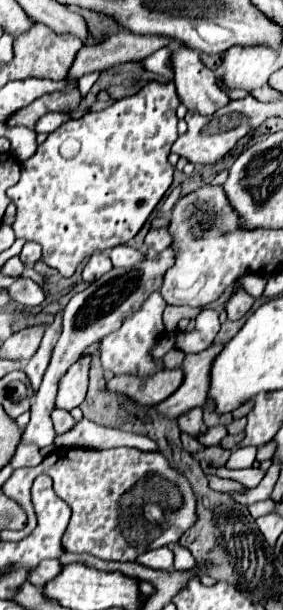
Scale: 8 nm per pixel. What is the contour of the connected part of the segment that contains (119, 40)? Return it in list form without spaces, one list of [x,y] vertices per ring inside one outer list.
[[[126,29],[118,31],[102,45],[82,47],[80,55],[76,55],[76,63],[72,67],[70,77],[80,79],[90,71],[106,71],[128,61],[146,59],[158,49],[168,47],[172,41],[174,39],[162,35],[134,35]]]

